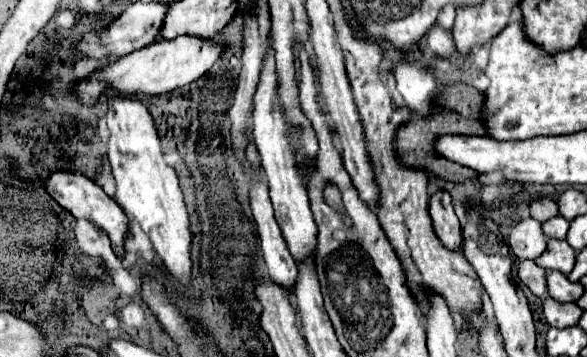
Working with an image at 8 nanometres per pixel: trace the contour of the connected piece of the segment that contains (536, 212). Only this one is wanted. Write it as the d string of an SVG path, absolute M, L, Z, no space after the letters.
M538 198L530 204L530 216L540 220L540 222L546 222L554 216L558 216L558 204L552 200L552 198Z

